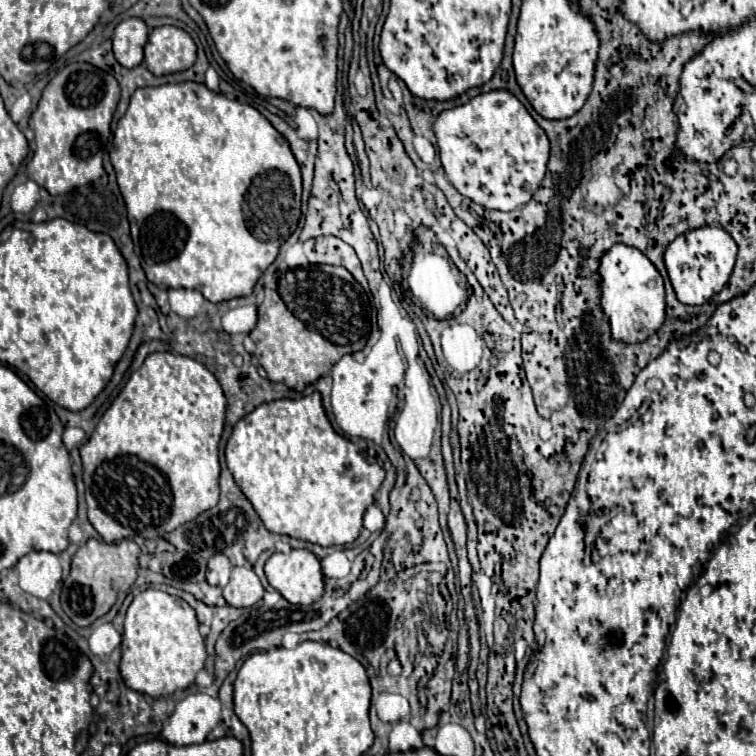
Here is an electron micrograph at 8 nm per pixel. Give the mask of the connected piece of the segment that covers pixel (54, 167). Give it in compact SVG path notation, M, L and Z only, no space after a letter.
M70 63L56 73L42 91L28 121L30 129L36 133L36 151L26 165L28 177L50 195L62 195L64 191L72 191L72 187L100 179L104 173L104 147L110 137L110 121L118 99L118 81L90 63Z

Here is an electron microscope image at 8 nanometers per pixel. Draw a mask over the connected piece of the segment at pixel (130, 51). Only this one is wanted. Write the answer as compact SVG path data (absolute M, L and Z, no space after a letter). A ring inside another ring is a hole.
M130 17L118 23L112 35L116 61L126 69L138 67L142 63L142 49L146 39L148 39L148 27L142 19Z

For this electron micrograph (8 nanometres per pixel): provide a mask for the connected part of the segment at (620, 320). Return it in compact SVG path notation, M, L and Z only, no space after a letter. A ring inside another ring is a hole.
M614 245L600 259L602 309L610 317L612 337L624 343L648 339L664 323L664 281L650 259L634 247Z

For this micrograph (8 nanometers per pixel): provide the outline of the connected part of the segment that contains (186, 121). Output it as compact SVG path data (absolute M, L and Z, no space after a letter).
M188 81L180 85L160 85L160 87L136 89L130 99L126 115L118 121L118 127L114 133L114 153L110 153L110 161L116 171L118 187L126 203L130 233L134 241L134 253L140 257L140 263L142 263L142 269L148 281L152 281L154 285L166 287L166 289L178 289L178 287L198 289L212 303L250 295L258 277L276 259L282 237L288 237L296 229L298 219L300 219L302 179L300 179L300 167L290 151L288 141L268 123L268 119L260 111L256 111L254 107L246 103L230 101L222 93L214 93L202 83Z

